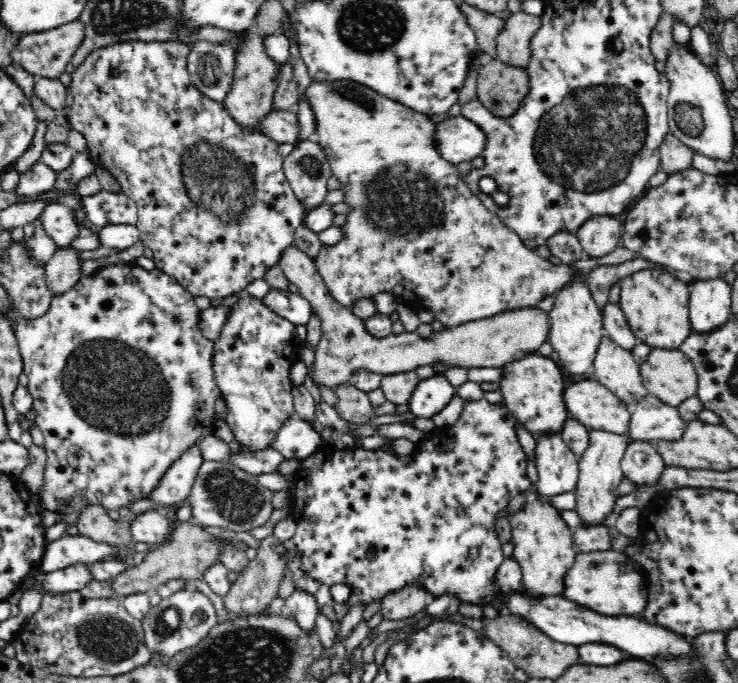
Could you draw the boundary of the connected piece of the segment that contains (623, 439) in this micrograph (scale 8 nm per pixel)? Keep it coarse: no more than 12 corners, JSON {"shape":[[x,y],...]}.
{"shape":[[589,430],[575,509],[600,526],[625,477],[629,434]]}

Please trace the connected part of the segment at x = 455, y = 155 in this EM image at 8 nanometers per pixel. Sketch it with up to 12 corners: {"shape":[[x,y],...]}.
{"shape":[[458,115],[437,124],[434,141],[451,164],[478,163],[486,133]]}

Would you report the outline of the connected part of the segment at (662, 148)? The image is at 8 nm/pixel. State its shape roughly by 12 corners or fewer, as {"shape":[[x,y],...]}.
{"shape":[[670,132],[659,146],[661,170],[691,168],[696,153]]}

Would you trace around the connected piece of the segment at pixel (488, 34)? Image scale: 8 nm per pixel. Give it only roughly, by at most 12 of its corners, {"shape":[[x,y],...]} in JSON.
{"shape":[[466,2],[459,4],[480,50],[496,56],[505,21]]}

